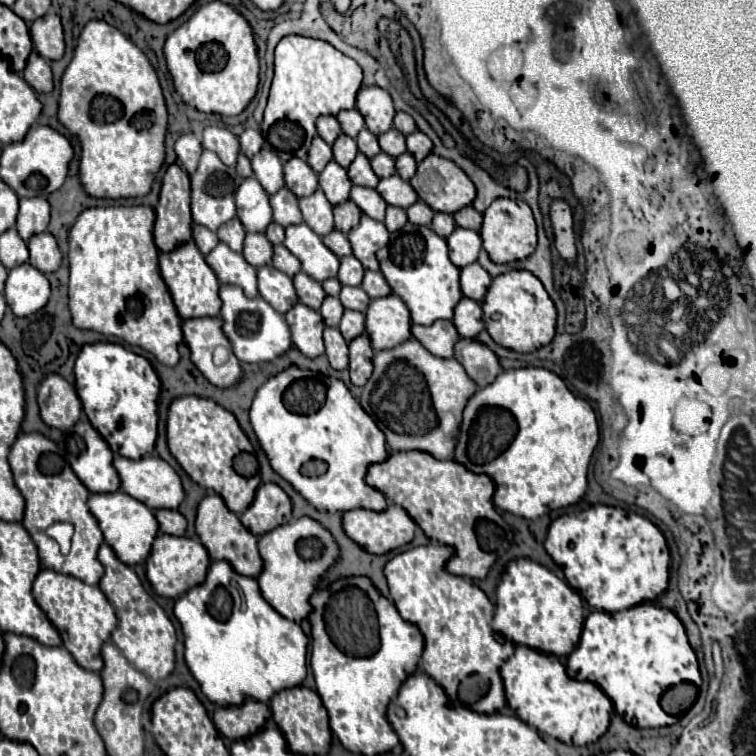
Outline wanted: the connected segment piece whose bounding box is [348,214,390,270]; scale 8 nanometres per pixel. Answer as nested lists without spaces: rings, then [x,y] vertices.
[[[366,214],[360,218],[360,224],[348,232],[348,240],[352,244],[354,256],[362,262],[368,270],[378,270],[376,250],[384,248],[388,244],[388,230],[382,222],[376,222],[368,218]]]

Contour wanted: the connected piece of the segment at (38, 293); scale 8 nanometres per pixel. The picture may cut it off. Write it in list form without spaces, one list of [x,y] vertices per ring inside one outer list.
[[[20,264],[8,272],[4,298],[16,316],[30,316],[50,298],[50,282],[32,264]]]

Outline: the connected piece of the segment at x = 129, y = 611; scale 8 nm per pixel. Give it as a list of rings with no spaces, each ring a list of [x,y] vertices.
[[[108,544],[100,546],[98,560],[104,566],[104,576],[98,586],[108,596],[118,616],[118,626],[112,632],[112,642],[120,648],[126,660],[132,666],[136,666],[136,670],[144,672],[148,678],[152,680],[166,678],[174,670],[174,644],[176,644],[174,624],[170,622],[166,612],[152,600],[152,596],[144,590],[136,572],[130,570],[124,562],[120,562]]]

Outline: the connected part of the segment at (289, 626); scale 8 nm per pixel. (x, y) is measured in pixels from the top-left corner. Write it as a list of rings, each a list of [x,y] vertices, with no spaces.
[[[212,562],[204,584],[182,594],[174,606],[184,632],[186,664],[202,692],[216,706],[240,702],[270,702],[284,688],[300,686],[306,678],[308,638],[300,624],[276,614],[264,602],[254,578],[236,574],[228,562]]]

